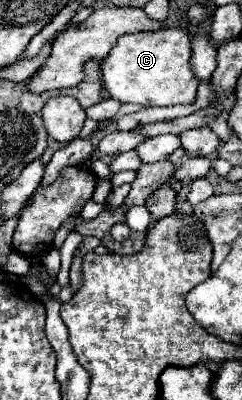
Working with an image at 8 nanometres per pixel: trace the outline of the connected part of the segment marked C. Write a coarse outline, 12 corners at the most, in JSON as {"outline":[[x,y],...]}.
{"outline":[[190,34],[118,38],[102,86],[122,104],[192,104]]}

